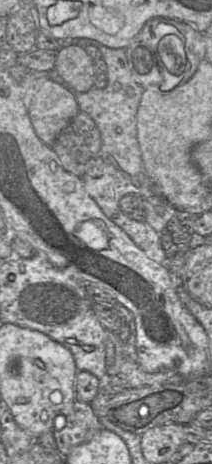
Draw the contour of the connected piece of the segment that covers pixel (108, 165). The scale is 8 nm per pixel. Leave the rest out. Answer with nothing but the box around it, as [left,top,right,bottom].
[73,43,168,264]

